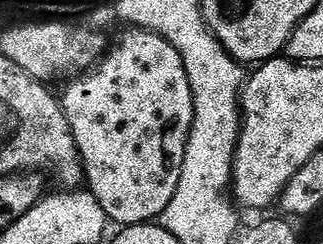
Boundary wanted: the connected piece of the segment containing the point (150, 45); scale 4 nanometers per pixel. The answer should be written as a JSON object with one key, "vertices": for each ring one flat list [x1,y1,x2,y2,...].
{"vertices":[[130,27,117,40,117,49,106,51,100,61,88,69,84,74,77,74,72,77,74,80,65,88,65,93,60,93,59,103,65,111,67,122,73,131,73,137,81,151,81,162,85,169,84,183,88,191,92,192,97,200,97,207,102,213,105,212,117,223,117,226,128,226,131,224,148,224,156,221,167,210,171,198,175,198,175,186,179,186,179,178,183,170,183,158,187,138,191,134,191,122,195,114,195,102,191,94,191,82,187,82,187,70,183,67,183,58,179,58,179,50,154,32,144,32,141,28]]}

